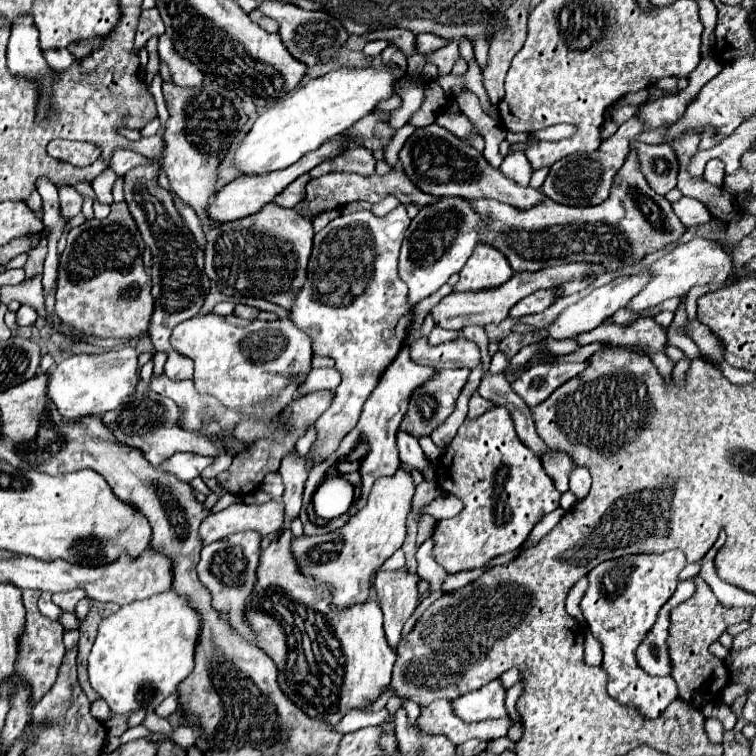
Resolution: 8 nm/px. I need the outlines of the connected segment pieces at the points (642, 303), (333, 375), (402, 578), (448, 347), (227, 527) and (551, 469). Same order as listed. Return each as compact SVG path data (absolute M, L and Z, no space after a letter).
M695 236L687 244L677 244L673 248L673 252L669 252L661 260L657 260L651 266L651 270L655 272L653 282L649 282L649 286L645 286L645 290L641 290L627 306L633 312L655 308L657 304L661 304L667 298L687 296L687 292L693 286L703 286L703 284L711 284L711 282L717 282L717 284L725 282L733 270L733 254L729 250L725 250L721 246L721 242L717 242L717 240Z
M319 368L319 370L311 370L303 388L301 388L301 394L307 394L307 392L313 392L313 390L335 390L341 382L341 376L335 368Z
M407 568L377 572L375 588L379 592L381 610L385 614L385 638L393 650L401 642L401 630L415 610L419 576L409 574Z
M421 338L411 344L411 358L415 362L423 362L423 366L433 366L437 370L443 370L443 368L471 370L481 366L481 352L477 344L465 338L445 342L439 346L429 346L427 338Z
M269 500L267 504L245 504L235 502L229 508L209 514L199 526L201 544L207 546L211 542L223 540L229 534L243 530L257 530L263 536L277 532L283 528L283 504Z
M551 450L551 454L545 454L545 458L541 458L541 462L545 472L553 478L557 490L559 492L569 490L569 474L573 472L573 468L577 468L571 456L565 454L563 450Z

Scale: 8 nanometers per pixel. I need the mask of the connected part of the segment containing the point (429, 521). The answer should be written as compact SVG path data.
M423 514L423 516L421 516L421 520L419 520L417 544L425 542L427 538L431 538L431 536L433 536L433 532L435 532L435 524L437 524L437 520L435 520L433 516L429 516L429 514Z

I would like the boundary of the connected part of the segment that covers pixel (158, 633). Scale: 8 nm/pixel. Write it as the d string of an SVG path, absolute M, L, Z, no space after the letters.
M167 590L153 594L145 600L129 602L119 608L119 612L103 618L99 624L99 634L95 638L93 650L89 654L89 682L97 694L107 700L115 714L125 714L129 710L155 710L169 694L173 694L181 680L185 680L193 670L195 646L201 634L201 614L189 604L185 594Z

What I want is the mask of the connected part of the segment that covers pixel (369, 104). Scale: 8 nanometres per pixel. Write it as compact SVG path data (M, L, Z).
M397 64L339 68L293 90L287 98L283 98L257 118L251 132L237 148L235 166L241 170L239 174L265 174L271 170L287 168L307 152L317 150L323 142L349 130L355 122L375 112L379 102L389 100L393 94L397 94L401 80L397 76L397 70Z

